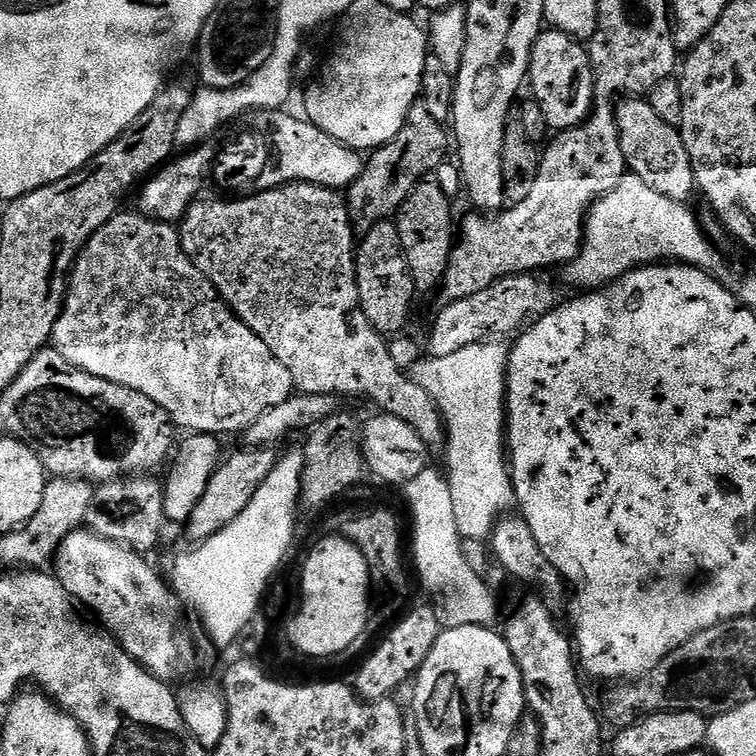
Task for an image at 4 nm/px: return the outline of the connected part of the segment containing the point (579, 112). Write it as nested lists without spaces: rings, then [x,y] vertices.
[[[555,30],[541,31],[530,54],[527,83],[532,84],[531,99],[542,110],[549,129],[565,132],[587,120],[596,98],[596,78],[592,75],[592,60],[583,43]]]

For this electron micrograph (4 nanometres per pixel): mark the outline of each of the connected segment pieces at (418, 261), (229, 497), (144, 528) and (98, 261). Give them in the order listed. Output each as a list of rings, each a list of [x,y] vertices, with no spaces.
[[[425,178],[408,195],[394,217],[400,245],[404,251],[404,261],[412,281],[421,293],[428,292],[431,288],[433,291],[444,278],[444,271],[454,247],[452,204],[453,201],[436,179]]]
[[[243,447],[230,456],[225,455],[220,465],[214,470],[210,482],[206,482],[206,490],[202,493],[202,498],[198,498],[198,506],[194,506],[186,522],[188,536],[192,542],[209,540],[222,530],[226,530],[226,526],[230,526],[230,522],[234,522],[234,518],[238,518],[238,514],[242,514],[242,510],[250,506],[254,494],[258,494],[258,486],[266,482],[270,470],[275,466],[278,459],[275,447]]]
[[[152,474],[126,476],[104,482],[95,489],[92,509],[88,512],[87,527],[107,540],[125,544],[133,552],[148,554],[160,540],[164,518],[164,485]]]
[[[121,210],[114,218],[110,218],[106,226],[102,226],[88,239],[88,243],[77,256],[76,263],[72,265],[68,276],[68,294],[64,297],[64,308],[61,309],[58,322],[52,331],[51,347],[55,348],[58,354],[62,354],[62,358],[66,358],[70,366],[78,366],[78,370],[86,370],[86,374],[106,378],[106,382],[114,382],[118,386],[130,386],[130,390],[138,390],[138,394],[146,394],[146,398],[158,402],[158,406],[162,406],[162,410],[170,414],[172,423],[177,429],[188,428],[184,430],[192,434],[243,433],[258,418],[262,418],[266,410],[274,410],[274,406],[282,406],[282,402],[286,402],[294,395],[290,370],[286,370],[286,366],[282,366],[282,362],[278,362],[278,358],[270,354],[270,346],[266,346],[266,342],[262,342],[262,338],[258,338],[258,334],[254,334],[250,326],[246,326],[236,317],[235,312],[221,300],[215,286],[202,275],[198,266],[194,266],[194,262],[190,262],[190,258],[180,245],[180,233],[173,225],[164,224],[160,220],[151,220],[149,216],[136,210],[128,211]]]

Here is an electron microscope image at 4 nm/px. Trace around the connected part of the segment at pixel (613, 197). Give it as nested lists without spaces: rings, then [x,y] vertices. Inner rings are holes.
[[[626,174],[610,194],[589,208],[584,221],[584,242],[580,253],[563,269],[565,278],[580,288],[576,290],[599,290],[630,270],[657,262],[688,264],[710,276],[724,278],[728,264],[723,254],[708,241],[709,233],[688,207],[687,203],[658,194],[658,190],[650,190],[642,178]]]

